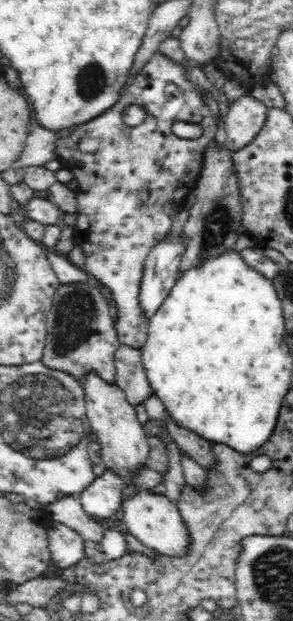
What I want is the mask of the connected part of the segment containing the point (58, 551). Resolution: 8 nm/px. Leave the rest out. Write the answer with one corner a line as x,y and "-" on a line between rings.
47,522
47,538
52,564
60,570
64,570
78,563
85,554
85,540
75,530
61,522

